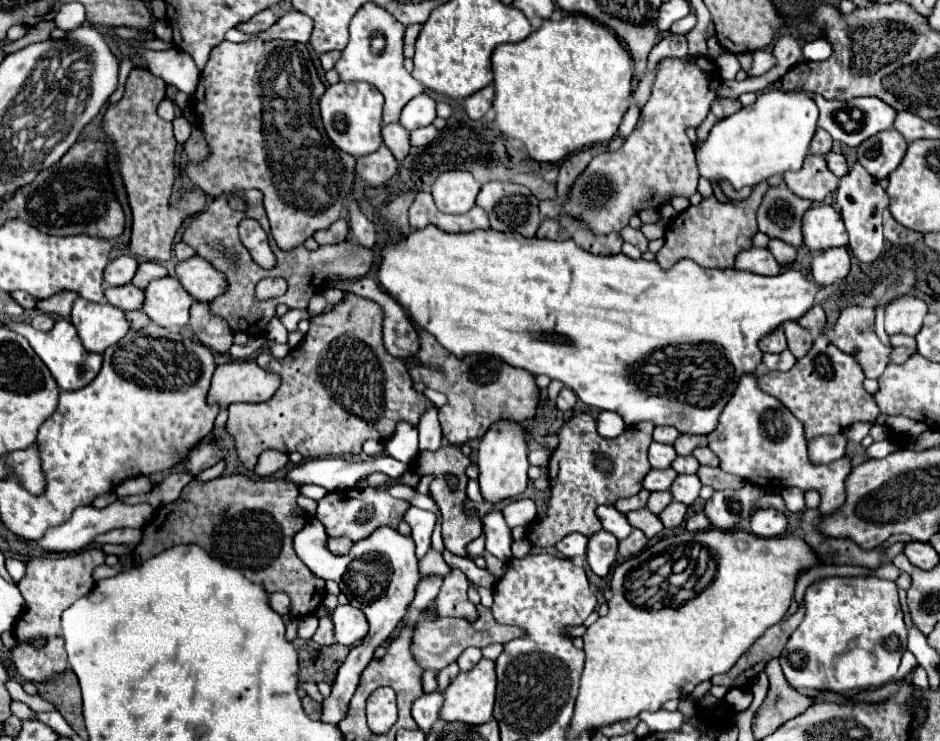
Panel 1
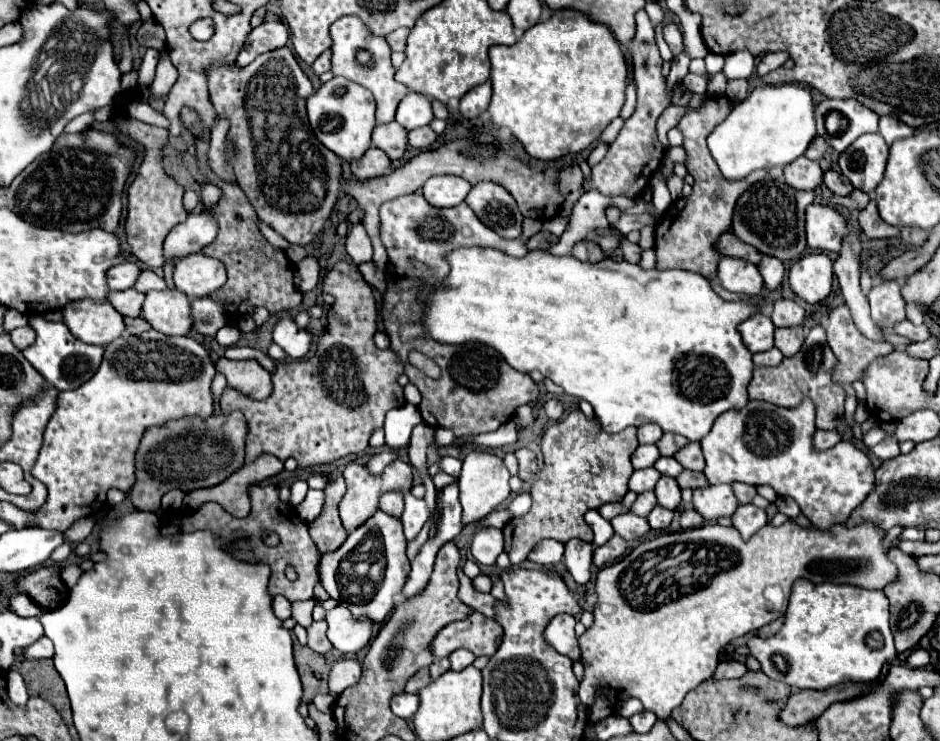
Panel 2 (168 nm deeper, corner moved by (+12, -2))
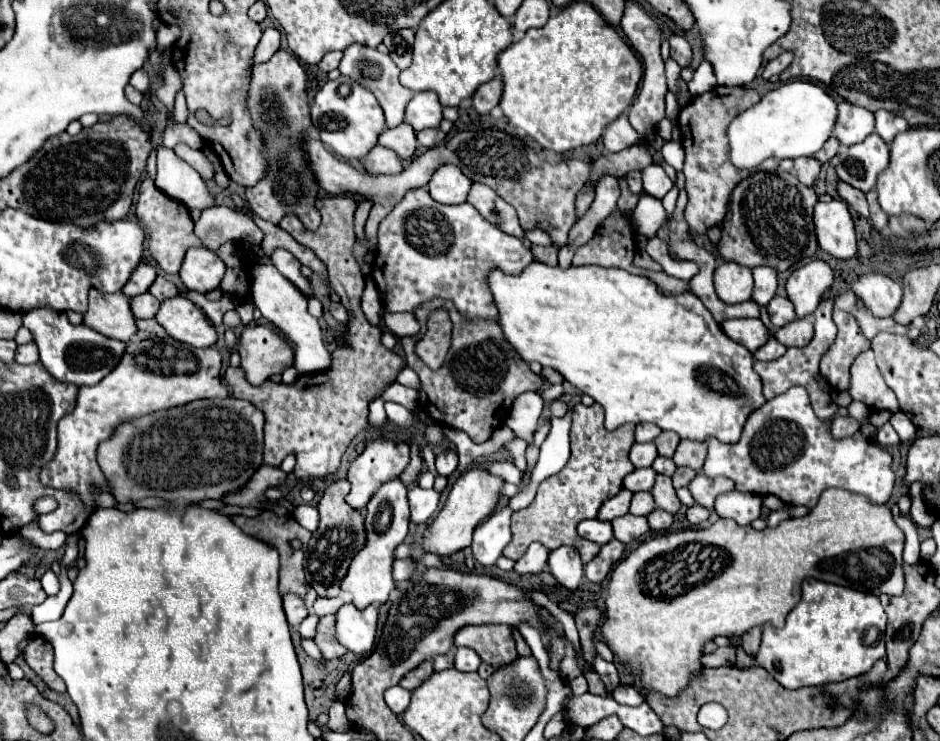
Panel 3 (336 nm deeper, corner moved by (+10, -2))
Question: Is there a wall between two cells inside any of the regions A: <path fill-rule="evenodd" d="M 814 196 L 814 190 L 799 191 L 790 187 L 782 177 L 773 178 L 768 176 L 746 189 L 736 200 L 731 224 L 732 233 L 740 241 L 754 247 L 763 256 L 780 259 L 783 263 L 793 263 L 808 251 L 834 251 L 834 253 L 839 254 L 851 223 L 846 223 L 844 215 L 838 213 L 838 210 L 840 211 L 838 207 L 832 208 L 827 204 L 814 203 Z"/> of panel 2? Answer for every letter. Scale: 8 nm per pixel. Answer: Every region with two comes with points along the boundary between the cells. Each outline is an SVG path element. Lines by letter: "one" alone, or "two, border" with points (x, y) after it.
A: two, border (813, 203), (804, 213), (804, 233), (808, 250)

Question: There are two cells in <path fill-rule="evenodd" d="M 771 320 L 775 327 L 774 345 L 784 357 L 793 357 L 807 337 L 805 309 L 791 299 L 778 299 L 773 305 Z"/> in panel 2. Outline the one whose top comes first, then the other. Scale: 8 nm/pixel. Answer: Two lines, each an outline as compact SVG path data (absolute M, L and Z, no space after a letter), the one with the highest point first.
M778 299L773 305L771 320L775 328L804 325L805 309L791 299Z
M804 325L775 328L774 345L784 357L793 357L802 348L806 337L807 330Z

